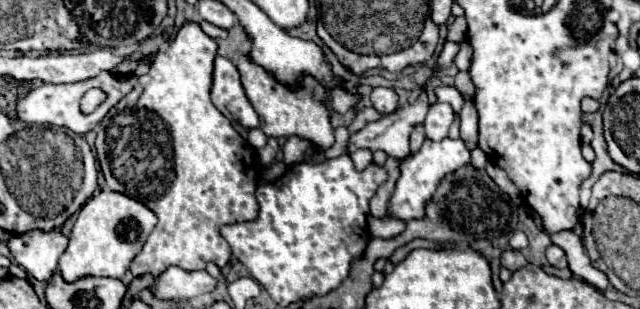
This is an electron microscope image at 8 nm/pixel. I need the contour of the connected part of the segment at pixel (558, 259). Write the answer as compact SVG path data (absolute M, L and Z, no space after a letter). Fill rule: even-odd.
M556 244L548 246L546 258L548 258L548 262L550 262L554 268L566 268L566 266L568 266L568 260L566 260L564 250L562 250L560 246L556 246Z

